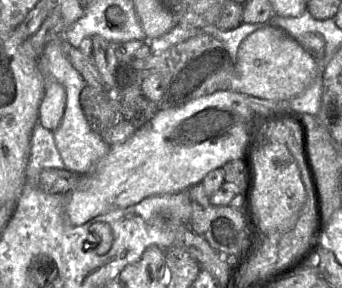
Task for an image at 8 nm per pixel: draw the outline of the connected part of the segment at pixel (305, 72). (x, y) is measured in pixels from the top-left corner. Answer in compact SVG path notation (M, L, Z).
M264 25L241 43L228 90L256 98L287 101L301 94L319 71L317 60L295 38L282 28Z

